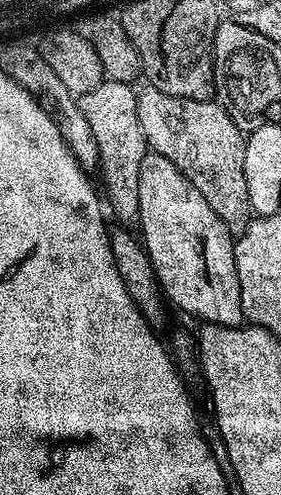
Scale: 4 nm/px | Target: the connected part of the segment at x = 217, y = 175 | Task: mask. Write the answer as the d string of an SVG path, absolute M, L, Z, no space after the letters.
M145 86L136 95L139 123L148 147L163 154L207 198L207 206L219 214L230 236L243 235L255 219L251 198L247 198L247 174L243 174L246 133L213 100L172 96L152 86Z

